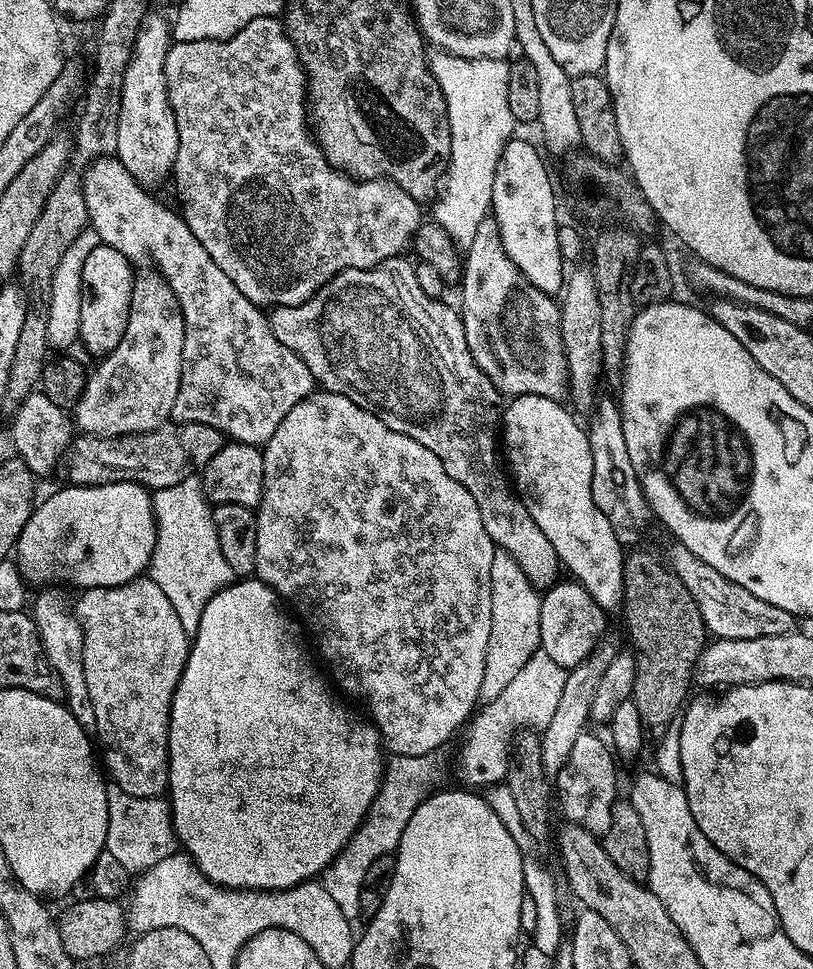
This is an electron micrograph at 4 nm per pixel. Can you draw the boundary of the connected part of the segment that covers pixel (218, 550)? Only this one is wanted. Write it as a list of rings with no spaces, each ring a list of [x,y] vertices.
[[[199,475],[187,476],[182,478],[182,482],[174,482],[174,486],[155,489],[152,492],[152,509],[156,515],[156,545],[150,579],[158,582],[162,594],[170,598],[170,606],[174,606],[184,629],[195,634],[202,610],[206,610],[206,602],[234,580],[226,558],[222,558],[222,546],[218,546],[213,505],[204,493],[203,479]]]

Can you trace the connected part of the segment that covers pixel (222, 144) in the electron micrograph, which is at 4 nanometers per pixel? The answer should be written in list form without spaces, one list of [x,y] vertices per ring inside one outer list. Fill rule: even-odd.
[[[263,16],[262,18],[254,18],[254,22],[250,22],[238,34],[234,34],[228,40],[199,40],[198,42],[175,42],[175,51],[184,52],[184,108],[182,106],[176,108],[176,125],[182,129],[182,168],[184,164],[184,177],[180,180],[180,188],[184,191],[184,208],[182,207],[182,215],[187,220],[190,230],[198,238],[198,242],[202,242],[202,246],[206,246],[206,254],[210,254],[210,258],[214,258],[214,262],[218,262],[218,267],[222,269],[222,274],[226,274],[226,278],[230,278],[230,282],[234,282],[234,286],[238,286],[238,290],[242,290],[242,294],[246,294],[246,298],[250,298],[250,302],[261,306],[275,306],[277,308],[285,308],[286,306],[294,306],[306,302],[313,294],[318,291],[323,284],[334,279],[340,272],[344,272],[347,268],[373,268],[375,264],[380,264],[383,260],[389,260],[395,256],[401,255],[405,250],[404,247],[413,243],[416,231],[421,226],[422,217],[420,217],[421,201],[415,200],[410,194],[406,194],[406,190],[402,190],[402,186],[398,186],[389,180],[357,180],[341,172],[324,157],[324,151],[316,142],[316,137],[310,131],[310,109],[306,103],[308,99],[308,78],[304,73],[304,67],[300,64],[298,50],[294,46],[294,42],[288,37],[288,30],[284,26],[283,19],[274,16]]]

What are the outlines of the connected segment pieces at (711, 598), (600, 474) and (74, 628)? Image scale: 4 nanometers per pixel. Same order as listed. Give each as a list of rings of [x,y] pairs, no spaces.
[[[679,542],[673,543],[673,548],[666,552],[666,560],[670,567],[682,578],[686,590],[698,602],[698,614],[702,614],[705,629],[717,640],[730,638],[770,638],[770,634],[786,634],[797,627],[797,617],[791,616],[778,606],[770,606],[770,602],[762,602],[762,598],[750,594],[738,582],[730,582],[726,574],[718,574],[714,566],[702,562],[698,554],[690,554],[686,546]]]
[[[602,400],[595,405],[591,413],[592,425],[589,423],[586,428],[590,454],[594,458],[592,493],[598,510],[602,510],[602,514],[608,516],[610,526],[614,526],[614,534],[620,539],[620,543],[632,546],[637,543],[635,540],[644,528],[644,519],[649,519],[648,499],[645,498],[642,486],[638,482],[634,462],[630,462],[630,450],[626,450],[626,434],[622,434],[622,418],[617,401]]]
[[[40,590],[35,593],[30,604],[30,615],[36,624],[36,633],[44,647],[46,658],[50,662],[53,671],[62,678],[64,694],[69,710],[78,718],[84,731],[92,734],[96,731],[96,719],[94,718],[94,702],[90,702],[90,690],[86,690],[86,674],[82,666],[82,630],[80,622],[70,611],[70,600],[60,592],[48,592],[52,590]]]

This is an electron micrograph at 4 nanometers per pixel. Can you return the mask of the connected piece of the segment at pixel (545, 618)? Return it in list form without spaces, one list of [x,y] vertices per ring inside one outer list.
[[[571,578],[564,579],[553,584],[540,597],[540,647],[558,662],[558,666],[567,670],[578,666],[605,639],[606,612],[594,602],[594,598],[590,598],[581,584]]]

